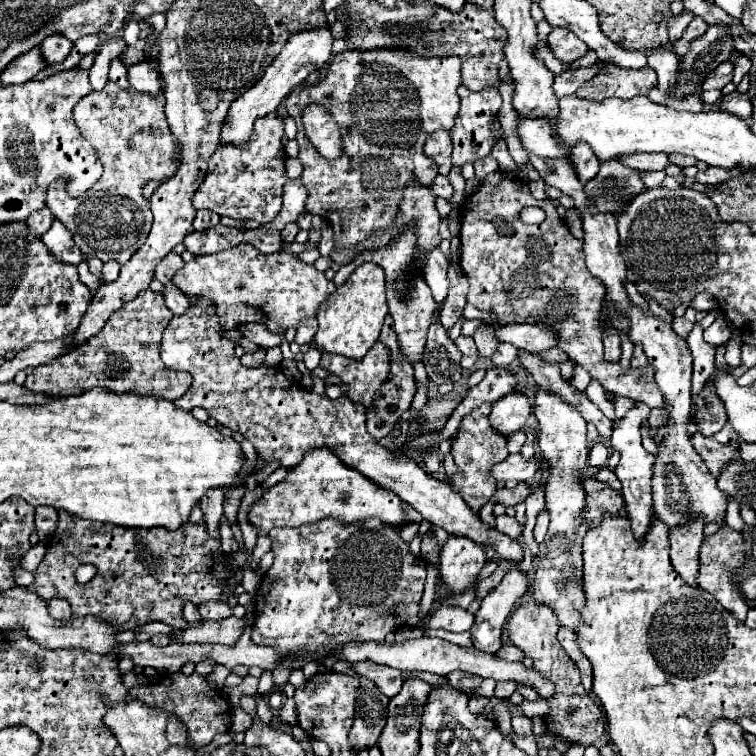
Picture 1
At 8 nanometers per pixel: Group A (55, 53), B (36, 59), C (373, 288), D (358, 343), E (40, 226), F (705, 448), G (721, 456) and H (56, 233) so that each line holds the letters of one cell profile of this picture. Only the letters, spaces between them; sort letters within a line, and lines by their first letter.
A
B
C D
E
F G
H

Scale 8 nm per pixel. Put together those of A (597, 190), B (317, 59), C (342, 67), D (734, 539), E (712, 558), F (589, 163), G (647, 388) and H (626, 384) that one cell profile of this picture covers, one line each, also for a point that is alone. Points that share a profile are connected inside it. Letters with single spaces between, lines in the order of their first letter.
A
B
C
D E
F
G H

